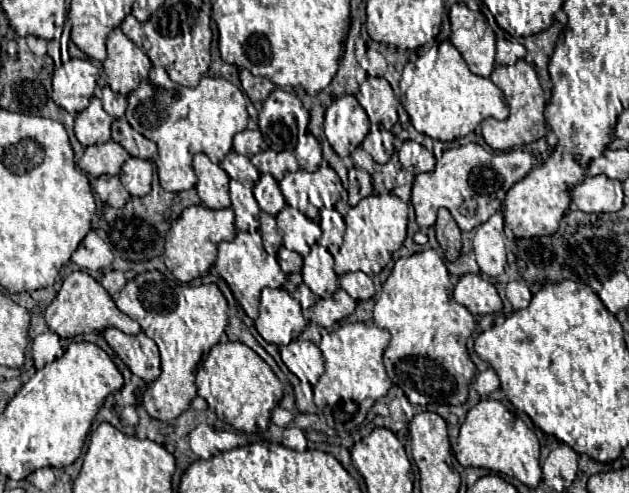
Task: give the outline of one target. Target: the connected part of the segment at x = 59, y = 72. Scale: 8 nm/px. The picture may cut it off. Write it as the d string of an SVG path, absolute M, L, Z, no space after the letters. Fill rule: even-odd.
M65 22L60 38L61 60L67 61L55 68L53 74L53 102L65 108L71 116L77 116L87 108L95 86L97 86L97 68L89 60L71 58L68 52L71 26Z

